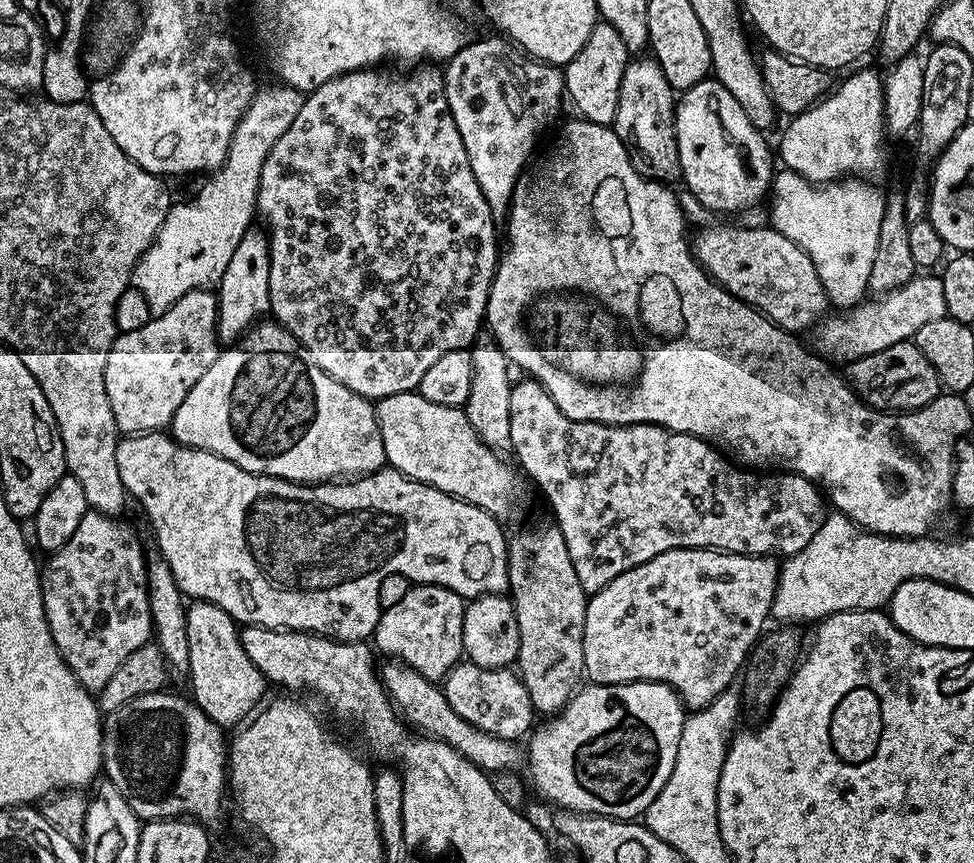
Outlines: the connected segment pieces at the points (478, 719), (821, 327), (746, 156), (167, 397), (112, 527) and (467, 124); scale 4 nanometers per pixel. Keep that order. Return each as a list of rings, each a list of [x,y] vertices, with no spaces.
[[[461,662],[451,668],[442,681],[444,697],[459,716],[466,718],[478,730],[498,738],[519,741],[533,731],[534,709],[530,694],[515,671],[506,668],[483,668],[471,662]]]
[[[917,274],[910,282],[887,293],[883,298],[868,298],[855,307],[836,314],[840,316],[832,315],[825,315],[824,319],[811,329],[810,344],[829,361],[847,361],[849,358],[881,352],[903,340],[912,340],[916,332],[926,326],[926,322],[934,322],[937,318],[948,315],[946,293],[942,290],[939,275]]]
[[[709,78],[698,82],[698,86],[690,86],[679,97],[676,106],[676,141],[678,142],[678,154],[680,158],[680,175],[682,177],[682,184],[692,191],[691,199],[695,203],[707,208],[709,213],[716,214],[716,212],[737,212],[743,214],[749,208],[755,208],[761,203],[760,199],[769,195],[772,181],[774,179],[774,167],[772,168],[772,156],[774,160],[774,152],[768,149],[768,144],[764,141],[765,133],[759,128],[755,128],[750,122],[750,118],[746,114],[746,110],[742,110],[742,106],[738,106],[738,98],[734,98],[734,94],[730,94],[730,90],[726,90],[726,86],[722,86],[714,78]]]
[[[195,288],[165,312],[145,319],[141,328],[117,335],[106,358],[106,398],[110,398],[110,410],[114,410],[114,422],[121,433],[164,430],[177,419],[186,394],[214,366],[218,355],[216,298],[215,291]]]
[[[89,510],[82,518],[82,522],[78,522],[78,530],[74,530],[74,534],[70,534],[70,538],[57,552],[51,553],[47,557],[48,561],[45,564],[43,561],[40,573],[40,589],[42,590],[44,613],[46,614],[46,622],[50,626],[50,634],[54,638],[54,646],[58,646],[58,650],[62,654],[62,658],[70,666],[74,678],[78,678],[81,686],[87,692],[93,694],[101,692],[106,686],[106,682],[110,682],[110,678],[114,678],[114,670],[118,670],[118,666],[122,666],[122,662],[126,662],[126,658],[130,658],[130,654],[134,654],[134,650],[138,650],[143,644],[149,643],[154,636],[152,615],[150,614],[150,598],[148,597],[148,562],[146,551],[144,552],[143,546],[140,545],[139,538],[126,525],[116,523],[120,522],[117,522],[111,516],[105,516],[104,513],[95,510]]]
[[[495,35],[455,49],[443,74],[448,109],[454,114],[458,134],[462,134],[470,170],[474,170],[492,215],[504,218],[512,207],[516,184],[533,159],[532,151],[548,123],[559,114],[566,93],[564,74],[557,65],[545,64],[503,35]]]

